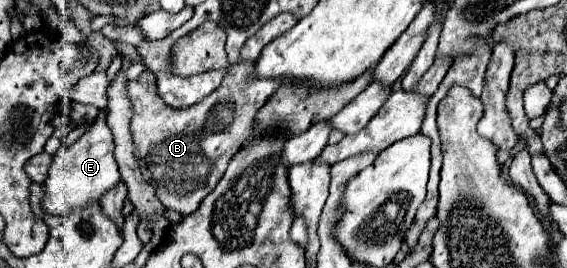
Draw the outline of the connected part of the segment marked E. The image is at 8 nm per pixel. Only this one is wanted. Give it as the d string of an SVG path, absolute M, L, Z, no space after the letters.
M100 110L92 127L74 145L58 149L50 169L50 177L44 181L46 197L42 205L48 213L70 215L74 209L86 207L90 201L98 201L100 195L112 189L118 181L120 173L114 159L112 133L106 125L104 111Z

